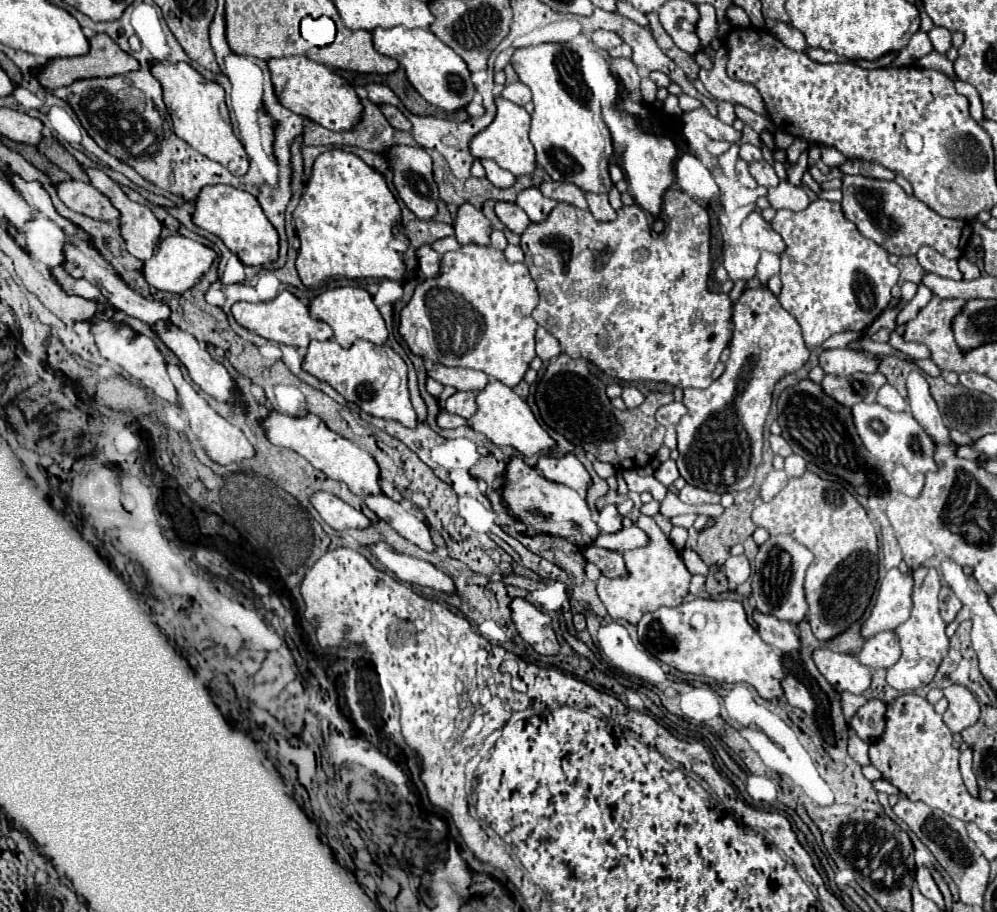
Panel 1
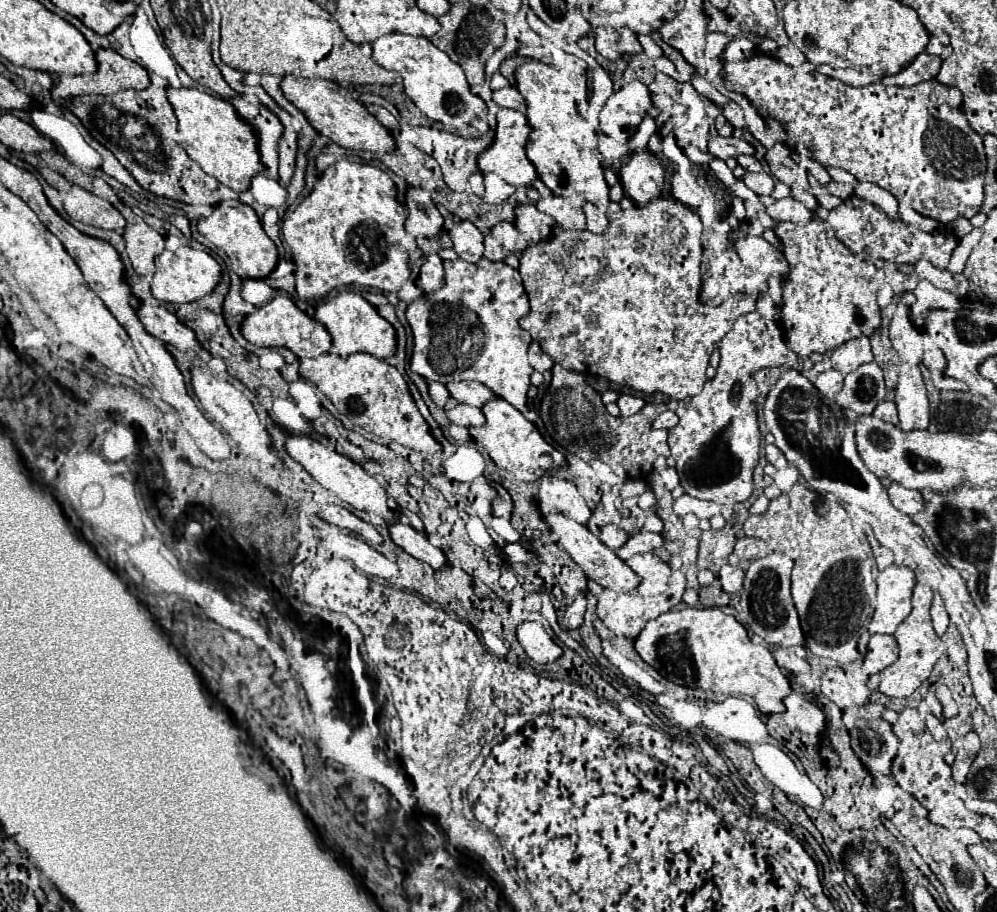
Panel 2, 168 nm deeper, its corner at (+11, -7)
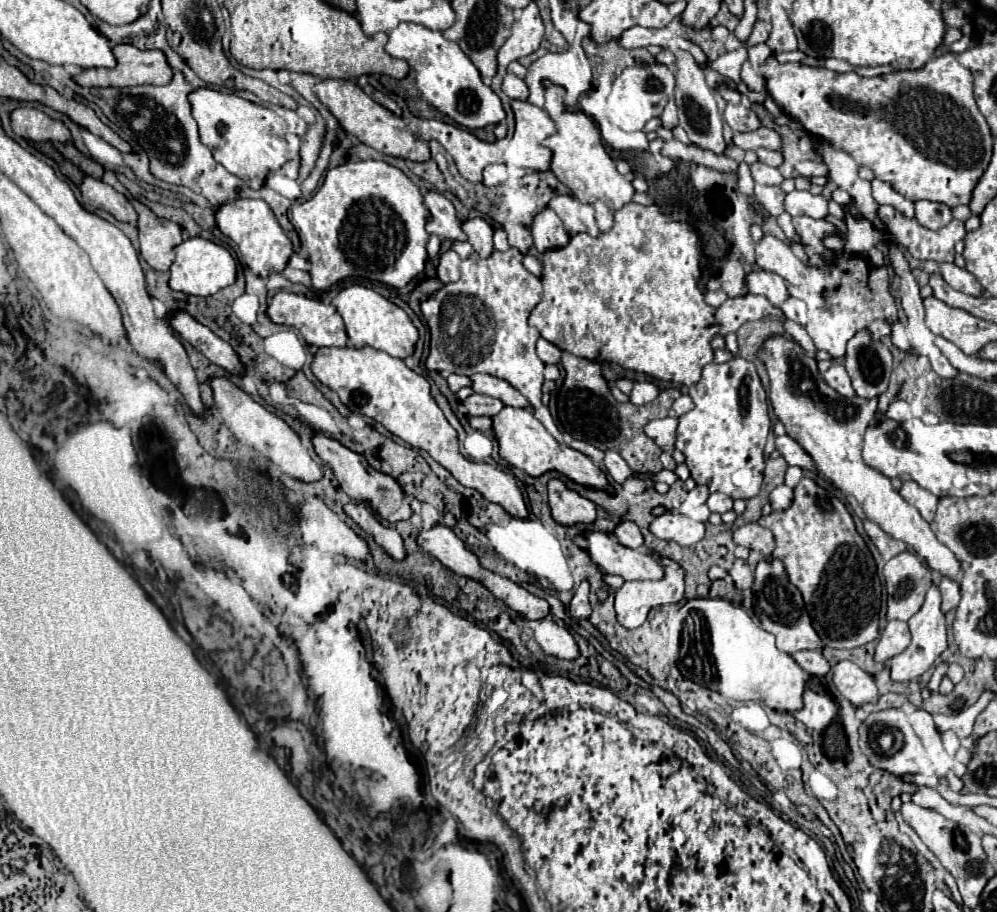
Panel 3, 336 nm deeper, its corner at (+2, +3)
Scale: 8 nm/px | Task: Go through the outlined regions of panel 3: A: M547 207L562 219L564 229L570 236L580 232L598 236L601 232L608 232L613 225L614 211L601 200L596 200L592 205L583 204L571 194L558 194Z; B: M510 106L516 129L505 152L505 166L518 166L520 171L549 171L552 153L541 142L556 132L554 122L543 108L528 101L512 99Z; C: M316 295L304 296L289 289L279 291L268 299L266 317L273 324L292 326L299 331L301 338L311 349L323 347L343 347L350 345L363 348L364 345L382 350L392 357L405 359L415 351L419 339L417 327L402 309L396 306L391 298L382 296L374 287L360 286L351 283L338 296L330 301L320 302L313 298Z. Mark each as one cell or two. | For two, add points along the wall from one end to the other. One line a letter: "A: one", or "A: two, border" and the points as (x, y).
A: two, border (591, 205), (597, 228), (600, 232)
B: one
C: two, border (329, 301), (341, 317), (350, 344)

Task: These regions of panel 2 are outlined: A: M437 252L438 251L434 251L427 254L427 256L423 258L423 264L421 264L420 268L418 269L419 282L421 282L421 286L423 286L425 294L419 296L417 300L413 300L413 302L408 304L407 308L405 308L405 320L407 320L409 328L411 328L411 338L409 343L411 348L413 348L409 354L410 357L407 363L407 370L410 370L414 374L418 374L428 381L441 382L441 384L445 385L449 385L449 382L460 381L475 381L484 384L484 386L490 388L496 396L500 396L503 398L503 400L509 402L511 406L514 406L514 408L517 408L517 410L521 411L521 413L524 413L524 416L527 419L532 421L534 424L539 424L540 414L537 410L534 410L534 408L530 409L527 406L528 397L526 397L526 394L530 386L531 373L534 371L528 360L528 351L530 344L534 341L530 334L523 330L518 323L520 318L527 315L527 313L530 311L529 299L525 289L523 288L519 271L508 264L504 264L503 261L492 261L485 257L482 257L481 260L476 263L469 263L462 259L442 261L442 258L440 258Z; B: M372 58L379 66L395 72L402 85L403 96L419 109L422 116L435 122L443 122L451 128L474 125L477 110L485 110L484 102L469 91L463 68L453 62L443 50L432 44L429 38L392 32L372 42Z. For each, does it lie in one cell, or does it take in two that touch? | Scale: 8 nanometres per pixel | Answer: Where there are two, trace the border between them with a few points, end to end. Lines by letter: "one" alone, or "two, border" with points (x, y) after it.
A: two, border (444, 261), (442, 284), (425, 294)
B: one

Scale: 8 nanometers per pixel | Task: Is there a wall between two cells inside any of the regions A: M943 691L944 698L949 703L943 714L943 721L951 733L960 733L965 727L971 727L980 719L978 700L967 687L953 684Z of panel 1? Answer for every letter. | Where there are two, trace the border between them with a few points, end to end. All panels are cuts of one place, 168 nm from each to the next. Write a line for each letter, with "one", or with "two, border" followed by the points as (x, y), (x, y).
A: one

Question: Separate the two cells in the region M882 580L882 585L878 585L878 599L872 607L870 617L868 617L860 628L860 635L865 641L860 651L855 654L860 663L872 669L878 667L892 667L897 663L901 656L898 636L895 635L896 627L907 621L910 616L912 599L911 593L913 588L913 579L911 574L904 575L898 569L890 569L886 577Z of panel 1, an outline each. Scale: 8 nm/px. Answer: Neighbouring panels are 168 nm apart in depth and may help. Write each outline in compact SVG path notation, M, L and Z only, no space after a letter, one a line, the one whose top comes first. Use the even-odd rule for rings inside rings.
M890 569L882 585L878 585L878 599L868 617L860 628L860 635L870 639L881 631L896 630L910 616L913 588L911 574L904 575L898 569Z
M895 630L881 631L865 639L860 651L855 654L860 663L872 669L878 667L892 667L897 663L901 656L900 644Z

